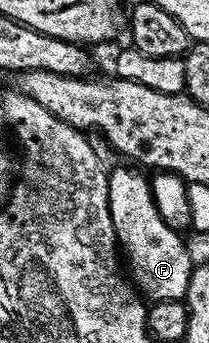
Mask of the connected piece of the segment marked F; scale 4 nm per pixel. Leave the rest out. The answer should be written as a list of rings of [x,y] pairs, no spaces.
[[[122,164],[124,165],[109,170],[108,203],[112,227],[129,280],[136,286],[139,294],[151,302],[182,301],[188,291],[192,268],[183,234],[160,215],[154,202],[154,193],[150,189],[150,181],[144,175],[146,173],[129,164]]]

